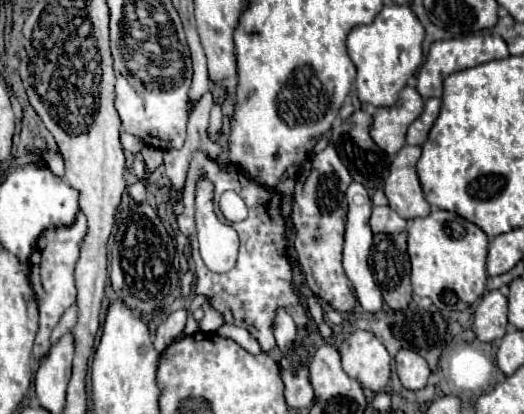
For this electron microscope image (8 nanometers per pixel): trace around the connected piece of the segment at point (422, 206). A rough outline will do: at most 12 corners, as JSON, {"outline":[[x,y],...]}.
{"outline":[[406,144],[390,164],[384,194],[406,220],[430,204],[416,174],[420,146]]}

